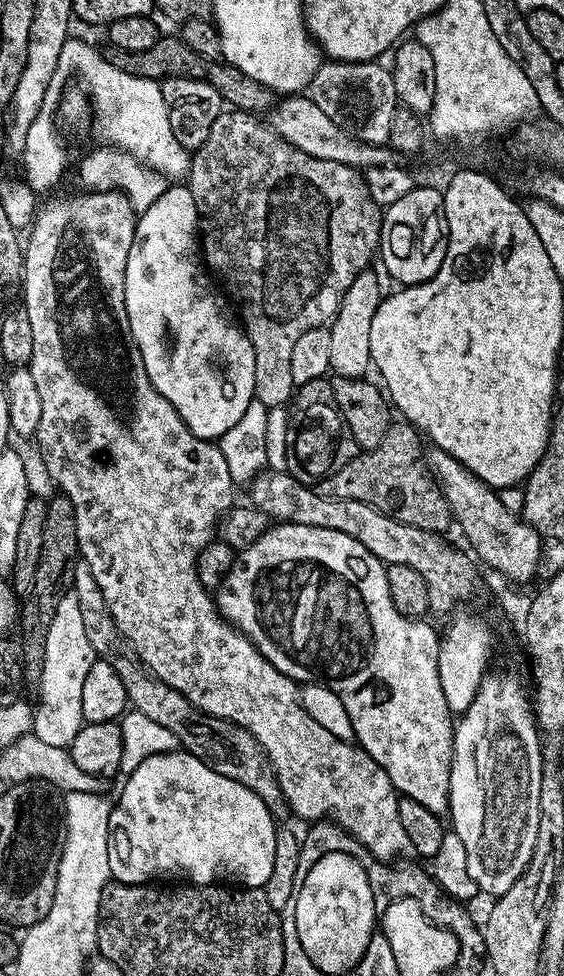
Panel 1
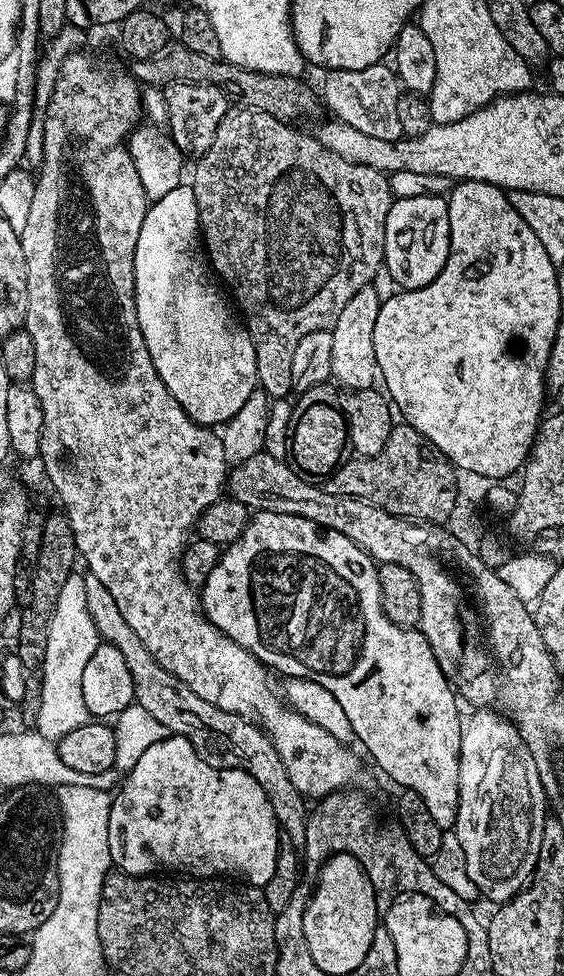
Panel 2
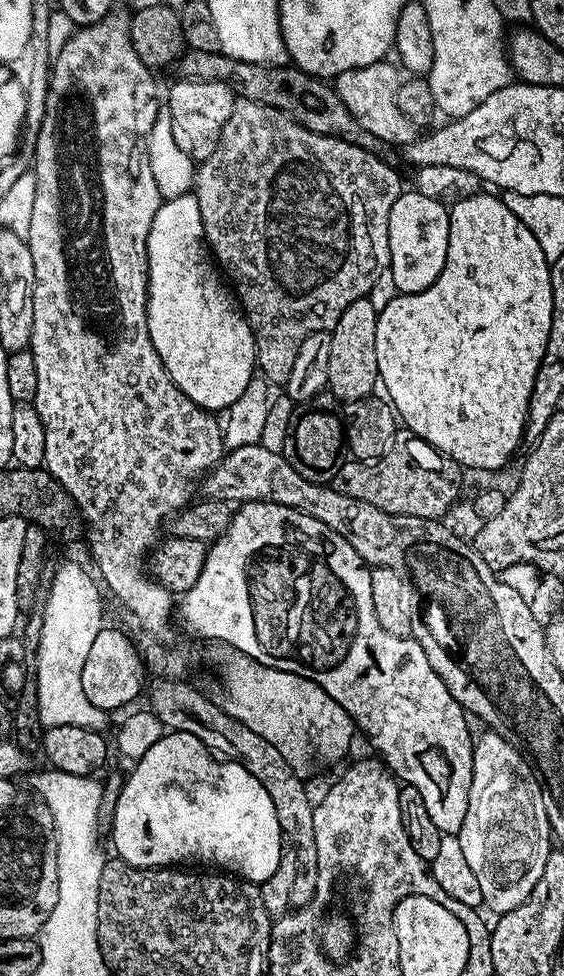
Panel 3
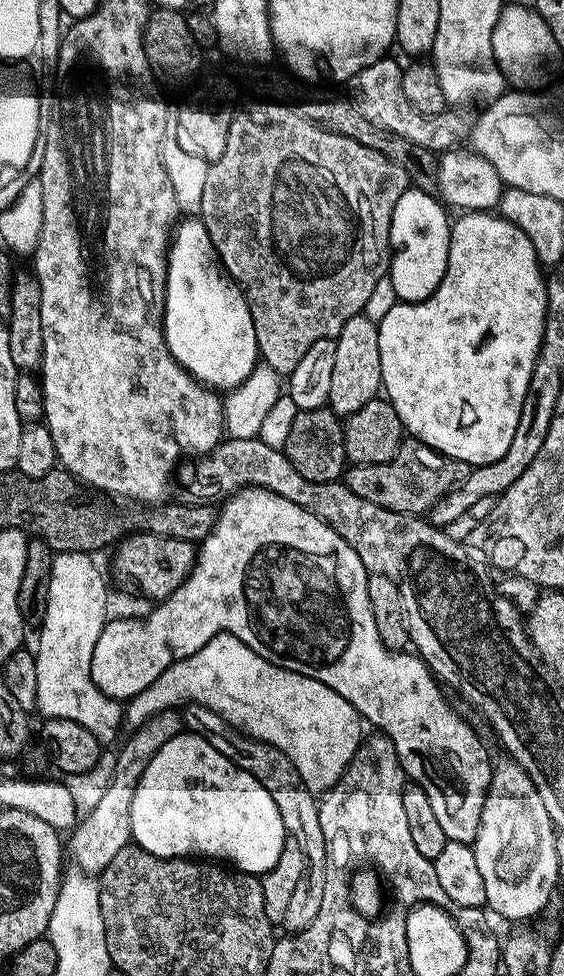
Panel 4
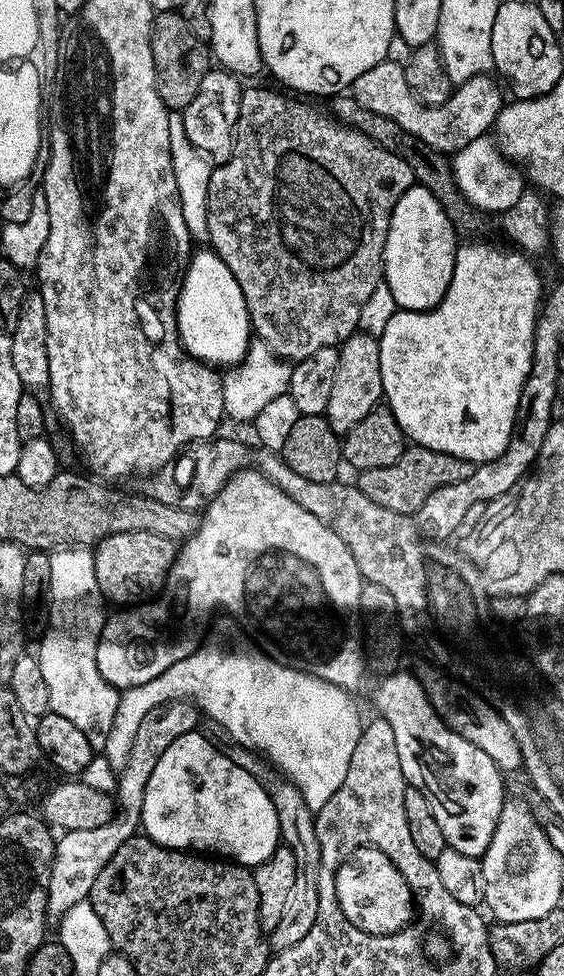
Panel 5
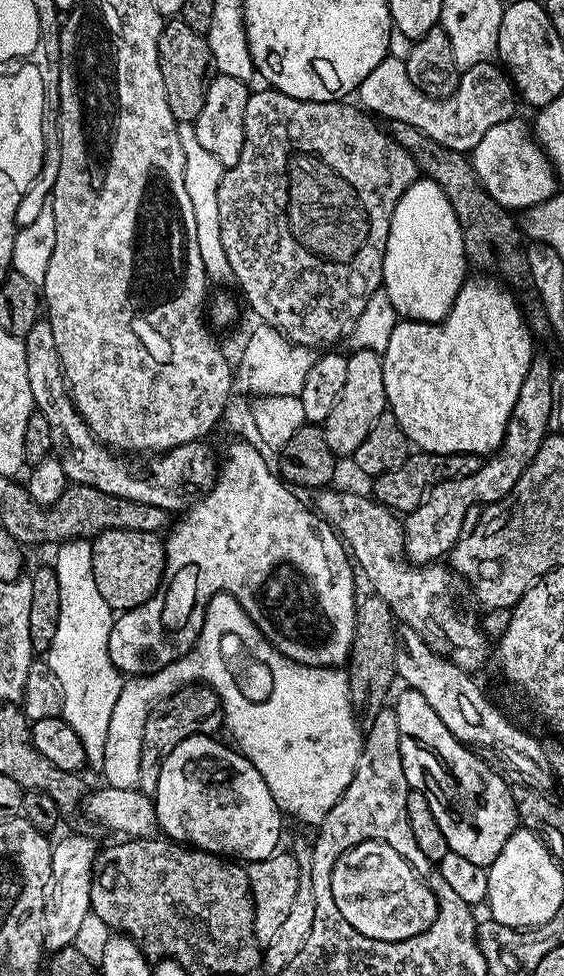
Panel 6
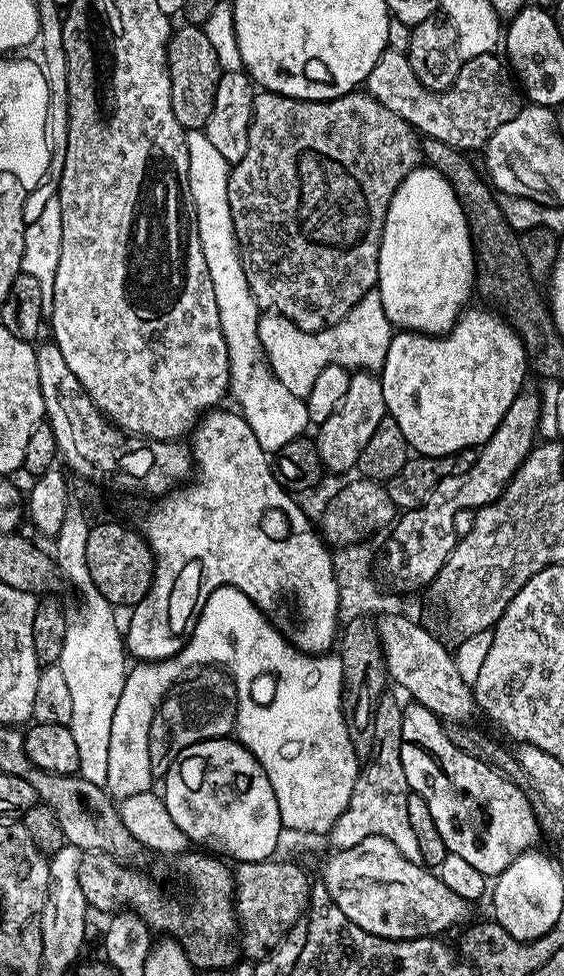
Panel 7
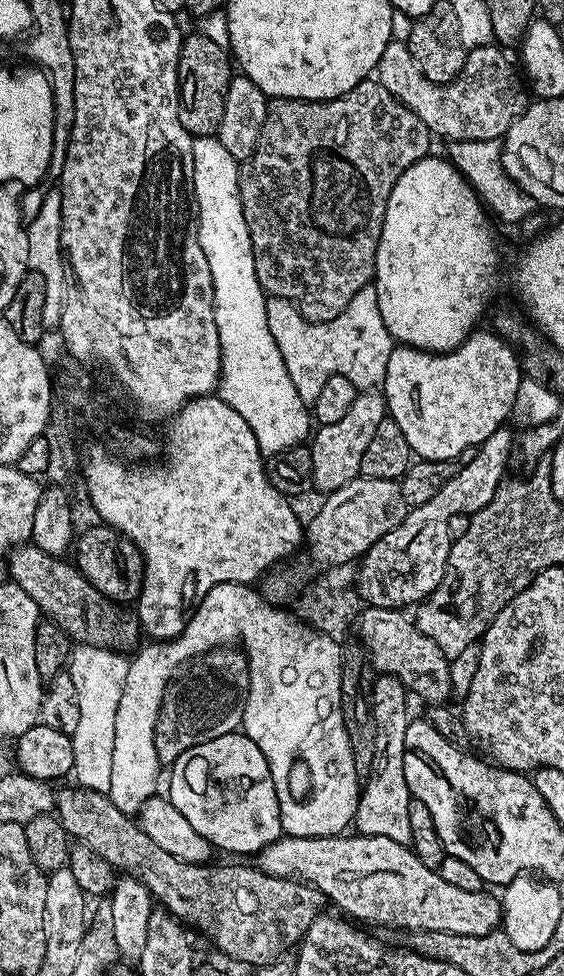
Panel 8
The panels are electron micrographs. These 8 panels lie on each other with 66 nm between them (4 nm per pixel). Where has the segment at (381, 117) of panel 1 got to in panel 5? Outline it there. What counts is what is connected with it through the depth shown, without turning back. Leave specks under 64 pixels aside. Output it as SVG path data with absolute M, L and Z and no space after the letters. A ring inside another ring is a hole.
M383 60L352 83L351 95L366 110L374 110L374 114L382 114L382 118L398 122L402 130L422 138L426 146L434 146L434 150L445 154L453 154L464 146L469 146L470 142L485 135L495 125L496 115L504 107L506 96L500 93L500 88L492 81L491 75L470 78L453 91L449 100L438 106L430 106L422 103L412 93L410 86L406 86L404 64L395 64L394 60Z

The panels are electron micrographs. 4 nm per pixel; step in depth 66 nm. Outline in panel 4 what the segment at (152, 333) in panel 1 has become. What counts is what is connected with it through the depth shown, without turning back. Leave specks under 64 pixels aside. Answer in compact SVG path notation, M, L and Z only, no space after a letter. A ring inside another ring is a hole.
M199 218L181 219L171 233L164 273L162 323L164 341L173 359L192 379L203 384L205 388L231 390L239 386L256 369L258 353L254 334L254 318L250 318L250 306L246 302L242 289L224 271L214 242L210 242L204 221Z

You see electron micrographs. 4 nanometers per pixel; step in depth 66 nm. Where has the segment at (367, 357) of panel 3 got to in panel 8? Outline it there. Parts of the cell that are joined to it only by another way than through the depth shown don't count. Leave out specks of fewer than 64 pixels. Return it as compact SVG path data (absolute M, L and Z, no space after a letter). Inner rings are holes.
M364 390L356 395L350 410L338 422L319 425L315 429L310 447L314 458L312 486L317 493L337 492L339 488L360 476L362 454L366 454L366 446L370 446L370 438L374 438L374 430L378 430L378 422L385 419L386 405L383 395L376 390Z

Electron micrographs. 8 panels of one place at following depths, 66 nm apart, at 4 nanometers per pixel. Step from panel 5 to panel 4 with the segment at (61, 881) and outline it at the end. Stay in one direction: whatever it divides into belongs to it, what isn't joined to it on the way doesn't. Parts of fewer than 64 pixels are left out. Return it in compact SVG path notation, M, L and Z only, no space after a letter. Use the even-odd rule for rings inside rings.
M169 710L154 714L141 728L131 733L132 737L124 744L121 752L115 753L116 765L108 783L106 794L98 798L98 802L87 813L88 816L71 831L72 841L67 841L66 848L72 851L72 860L79 871L84 874L99 874L114 859L118 850L129 847L132 831L130 830L130 802L134 802L134 790L154 754L170 738L174 738L182 730L182 716L179 711Z

